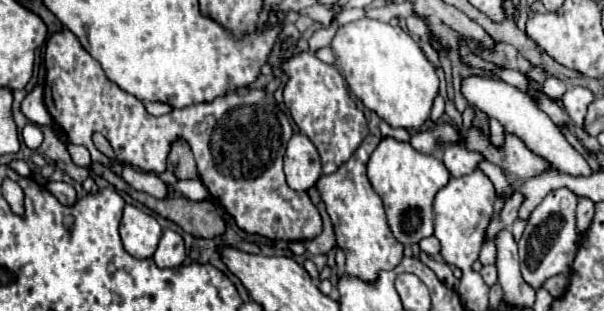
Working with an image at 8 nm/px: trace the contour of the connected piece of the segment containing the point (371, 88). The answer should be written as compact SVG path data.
M363 17L339 27L331 49L337 55L337 67L347 79L349 89L367 109L375 111L391 127L403 127L407 131L421 129L427 123L433 101L439 95L439 77L409 33L401 27Z

